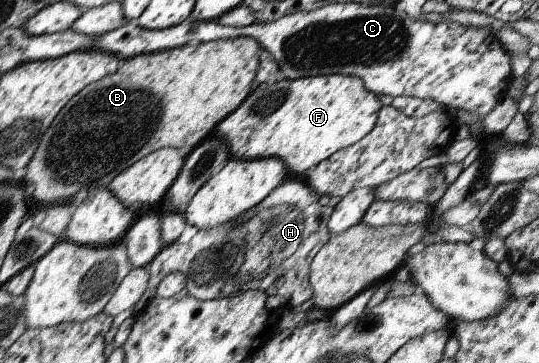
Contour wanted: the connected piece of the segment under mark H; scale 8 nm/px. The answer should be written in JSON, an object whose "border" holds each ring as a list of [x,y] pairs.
{"border":[[[286,181],[276,186],[257,206],[244,212],[239,218],[224,222],[208,230],[201,230],[188,244],[182,245],[178,240],[162,247],[155,258],[148,264],[149,282],[141,300],[130,308],[132,316],[140,315],[146,306],[156,297],[157,285],[168,274],[183,271],[187,276],[186,289],[197,300],[215,300],[231,298],[246,291],[262,290],[267,295],[280,295],[285,306],[290,309],[302,305],[313,297],[309,282],[310,264],[320,248],[332,237],[328,229],[333,208],[343,197],[331,197],[327,205],[320,205],[321,195],[315,192],[308,183]]]}

